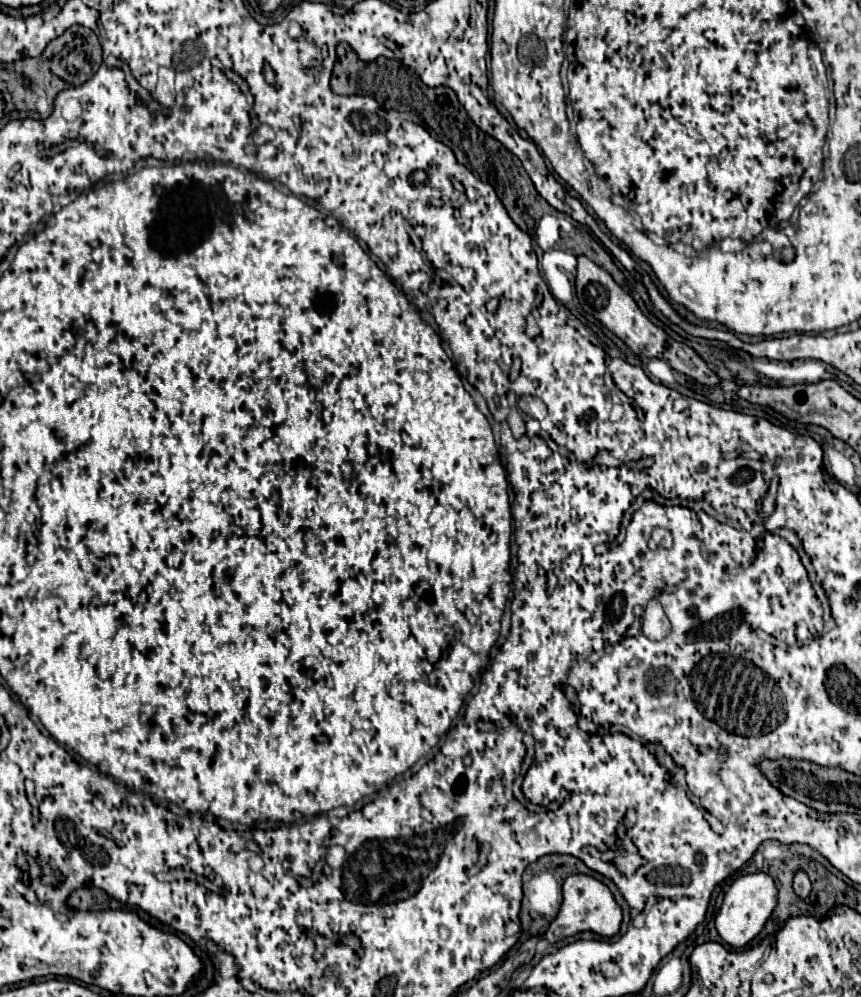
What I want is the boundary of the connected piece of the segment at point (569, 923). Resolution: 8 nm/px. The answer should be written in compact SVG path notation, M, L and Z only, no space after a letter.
M575 874L563 882L563 904L561 904L557 918L549 926L545 938L553 944L569 936L575 936L579 932L595 932L605 938L613 938L615 934L619 934L621 922L623 922L623 912L619 904L615 902L611 890L603 882L591 876Z

